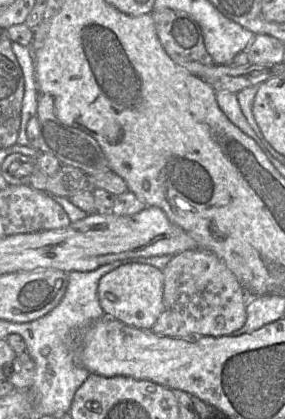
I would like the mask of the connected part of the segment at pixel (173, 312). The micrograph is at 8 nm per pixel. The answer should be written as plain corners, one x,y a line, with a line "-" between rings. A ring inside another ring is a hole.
203,249
174,255
163,269
163,311
151,331
172,338
230,336
243,327
250,297
236,276
215,254

